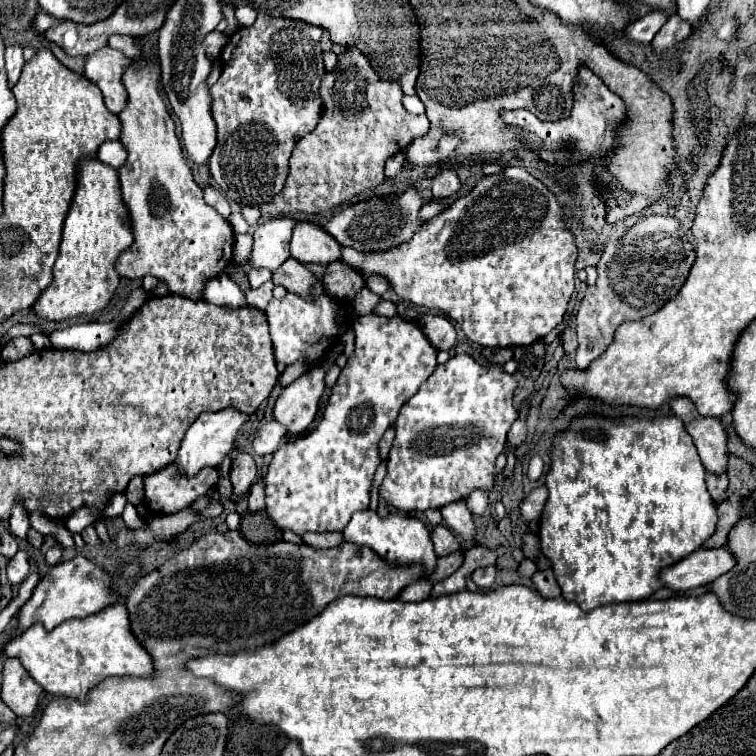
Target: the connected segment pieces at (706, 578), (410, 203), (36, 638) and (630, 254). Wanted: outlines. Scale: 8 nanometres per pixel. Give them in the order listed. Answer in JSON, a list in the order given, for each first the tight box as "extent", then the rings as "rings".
[{"extent":[660,548,734,590],"rings":[[[700,548],[680,562],[660,570],[660,582],[670,590],[688,590],[714,582],[734,566],[728,548]]]},{"extent":[322,188,422,252],"rings":[[[410,188],[400,196],[388,196],[388,198],[372,196],[366,202],[358,202],[354,206],[334,212],[330,222],[322,222],[322,228],[330,236],[334,236],[342,246],[352,246],[362,252],[382,252],[406,242],[422,226],[422,220],[418,218],[420,206],[422,200],[416,188]]]},{"extent":[4,604,156,702],"rings":[[[112,604],[102,612],[86,618],[66,620],[54,630],[46,630],[42,624],[30,626],[22,636],[10,640],[4,646],[6,656],[18,656],[30,676],[50,694],[74,698],[86,702],[90,688],[112,676],[156,676],[154,660],[146,654],[146,648],[138,644],[134,632],[130,632],[130,616],[124,604]]]},{"extent":[576,216,696,370],"rings":[[[652,216],[636,224],[618,242],[610,242],[604,248],[602,258],[596,266],[598,280],[586,290],[576,314],[578,368],[586,370],[596,358],[600,358],[608,350],[620,324],[642,320],[658,312],[668,300],[672,300],[686,282],[694,256],[696,252],[690,234],[684,232],[676,218],[668,216]]]}]

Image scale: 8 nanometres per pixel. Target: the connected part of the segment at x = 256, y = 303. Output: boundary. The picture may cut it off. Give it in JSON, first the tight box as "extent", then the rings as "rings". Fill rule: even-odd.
{"extent":[244,282,274,310],"rings":[[[266,282],[266,284],[262,284],[260,288],[248,288],[248,290],[244,292],[248,306],[254,306],[254,308],[264,310],[266,304],[270,302],[270,298],[272,298],[272,288],[274,288],[272,282]]]}

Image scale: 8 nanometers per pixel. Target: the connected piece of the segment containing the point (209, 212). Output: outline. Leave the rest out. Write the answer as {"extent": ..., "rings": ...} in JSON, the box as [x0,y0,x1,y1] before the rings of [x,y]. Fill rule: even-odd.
{"extent":[116,54,234,300],"rings":[[[146,54],[134,60],[134,68],[124,74],[130,98],[118,118],[122,122],[120,142],[128,150],[128,160],[118,174],[122,200],[132,220],[134,244],[118,256],[116,272],[122,278],[158,276],[168,284],[172,294],[198,300],[202,298],[204,282],[230,266],[234,234],[230,224],[206,204],[202,188],[192,180],[174,120],[156,90],[156,82],[158,68],[154,62],[148,62]]]}

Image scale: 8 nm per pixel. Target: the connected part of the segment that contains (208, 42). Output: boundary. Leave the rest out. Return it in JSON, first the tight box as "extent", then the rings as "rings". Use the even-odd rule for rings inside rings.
{"extent":[202,30,228,57],"rings":[[[215,30],[202,38],[207,54],[211,54],[212,57],[217,57],[221,54],[222,48],[228,42],[228,38],[225,38],[219,31]]]}

